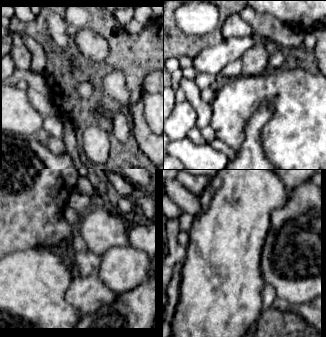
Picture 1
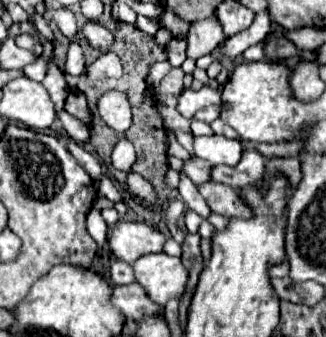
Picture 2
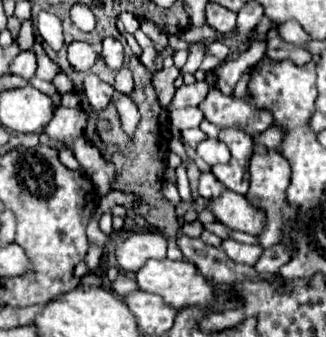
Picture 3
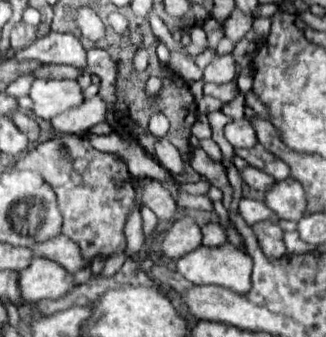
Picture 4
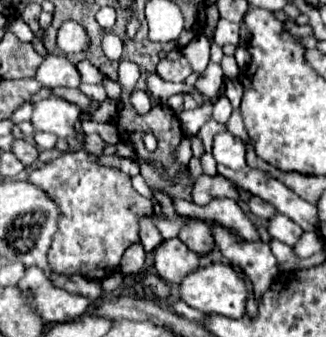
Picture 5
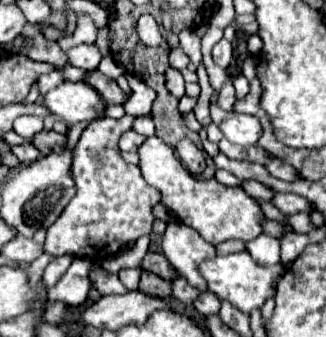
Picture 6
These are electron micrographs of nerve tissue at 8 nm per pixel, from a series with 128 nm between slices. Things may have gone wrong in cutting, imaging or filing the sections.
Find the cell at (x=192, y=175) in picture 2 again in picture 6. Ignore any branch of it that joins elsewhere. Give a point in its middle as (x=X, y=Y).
(x=289, y=204)

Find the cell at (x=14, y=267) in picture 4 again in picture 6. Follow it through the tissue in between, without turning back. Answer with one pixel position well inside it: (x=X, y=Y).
(x=18, y=250)

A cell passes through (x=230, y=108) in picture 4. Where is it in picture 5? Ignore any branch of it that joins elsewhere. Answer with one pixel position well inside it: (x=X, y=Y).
(x=222, y=109)

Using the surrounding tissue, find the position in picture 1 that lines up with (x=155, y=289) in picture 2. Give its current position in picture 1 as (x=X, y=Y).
(x=132, y=282)

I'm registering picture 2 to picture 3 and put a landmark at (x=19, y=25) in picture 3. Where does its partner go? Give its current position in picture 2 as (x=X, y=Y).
(x=31, y=18)

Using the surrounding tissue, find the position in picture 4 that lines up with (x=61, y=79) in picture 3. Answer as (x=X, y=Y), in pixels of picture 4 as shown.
(x=84, y=65)

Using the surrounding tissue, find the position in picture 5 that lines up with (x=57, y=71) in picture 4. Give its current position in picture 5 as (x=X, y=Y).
(x=41, y=89)

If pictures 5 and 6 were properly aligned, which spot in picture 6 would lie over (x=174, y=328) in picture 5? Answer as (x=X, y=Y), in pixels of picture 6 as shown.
(x=177, y=312)

